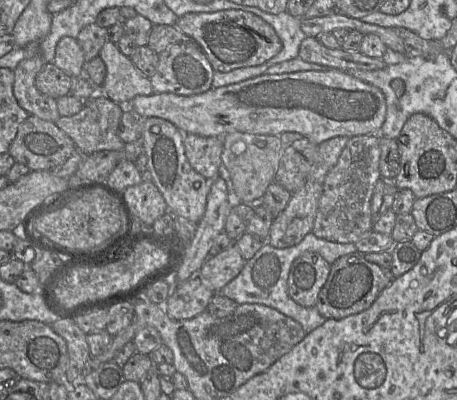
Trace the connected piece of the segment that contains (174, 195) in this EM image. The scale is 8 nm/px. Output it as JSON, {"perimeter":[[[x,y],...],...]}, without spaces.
{"perimeter":[[[157,117],[145,119],[141,136],[151,180],[164,197],[168,211],[198,224],[202,219],[213,180],[208,180],[190,165],[184,150],[184,134],[171,122]]]}

